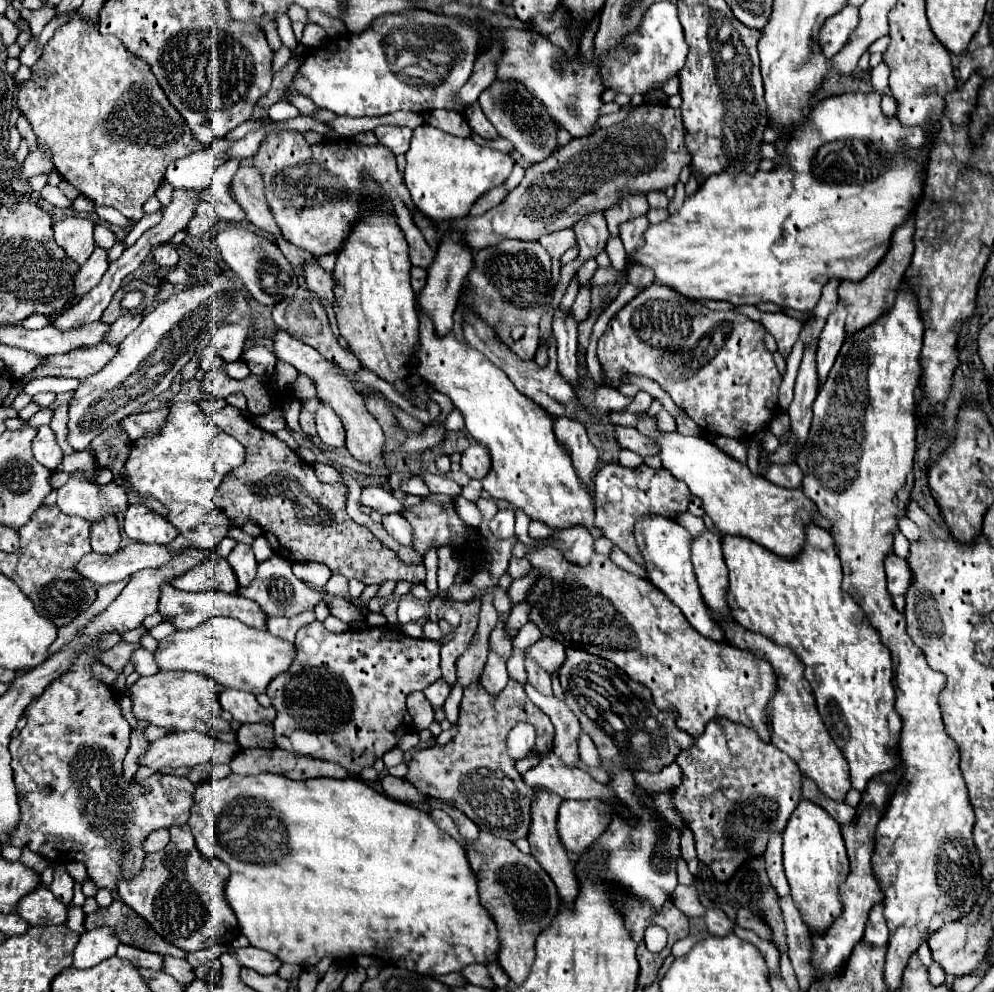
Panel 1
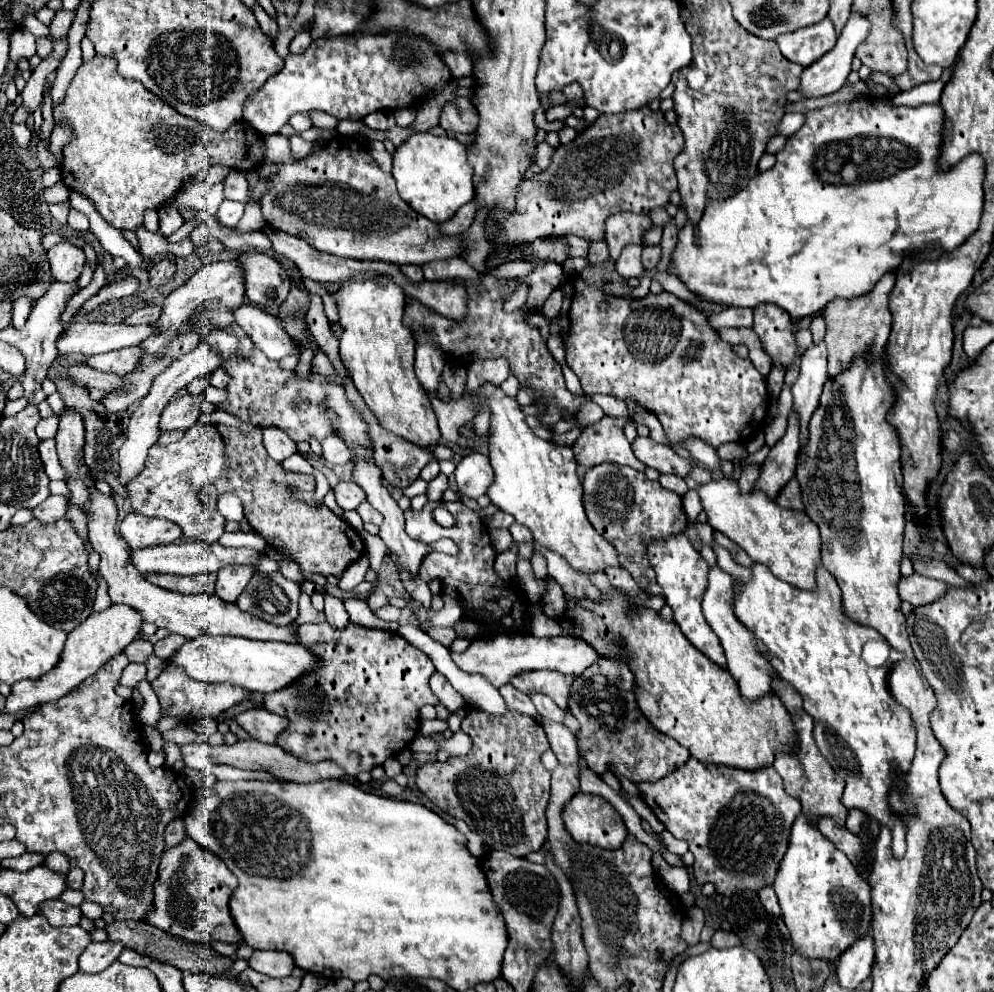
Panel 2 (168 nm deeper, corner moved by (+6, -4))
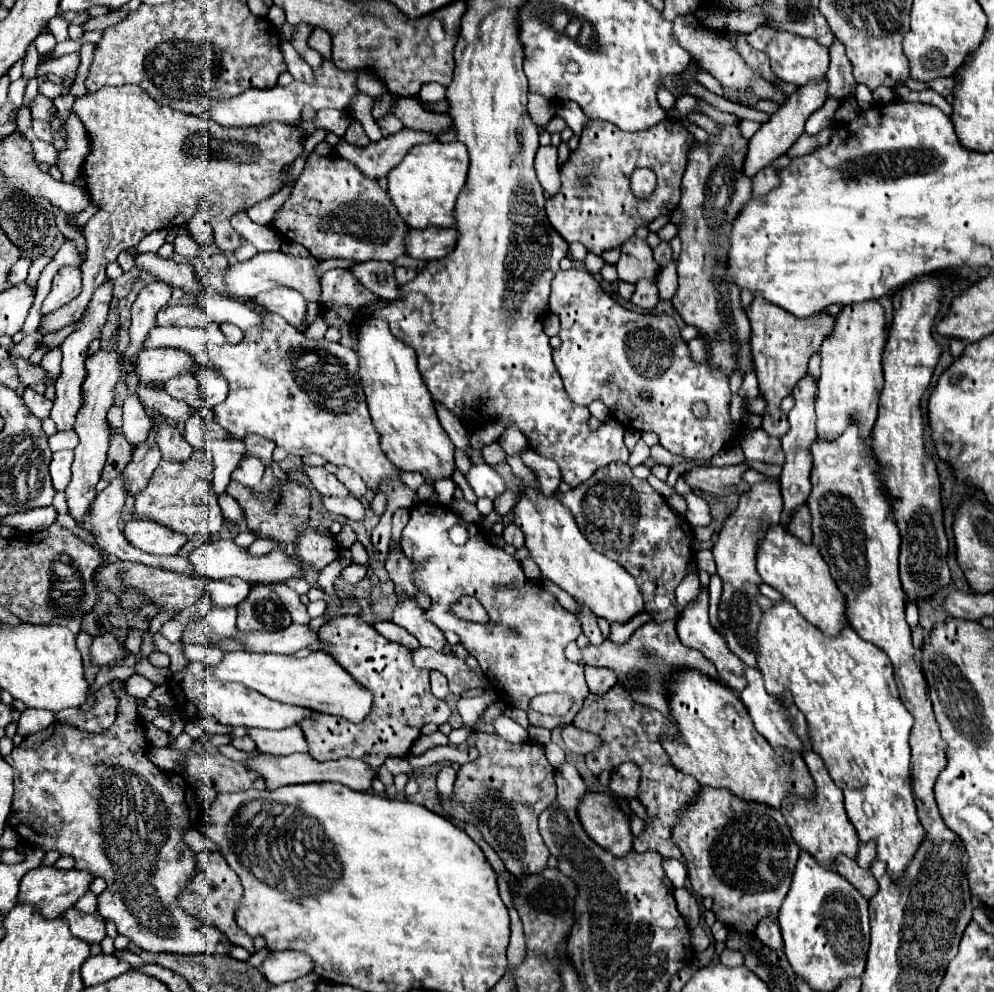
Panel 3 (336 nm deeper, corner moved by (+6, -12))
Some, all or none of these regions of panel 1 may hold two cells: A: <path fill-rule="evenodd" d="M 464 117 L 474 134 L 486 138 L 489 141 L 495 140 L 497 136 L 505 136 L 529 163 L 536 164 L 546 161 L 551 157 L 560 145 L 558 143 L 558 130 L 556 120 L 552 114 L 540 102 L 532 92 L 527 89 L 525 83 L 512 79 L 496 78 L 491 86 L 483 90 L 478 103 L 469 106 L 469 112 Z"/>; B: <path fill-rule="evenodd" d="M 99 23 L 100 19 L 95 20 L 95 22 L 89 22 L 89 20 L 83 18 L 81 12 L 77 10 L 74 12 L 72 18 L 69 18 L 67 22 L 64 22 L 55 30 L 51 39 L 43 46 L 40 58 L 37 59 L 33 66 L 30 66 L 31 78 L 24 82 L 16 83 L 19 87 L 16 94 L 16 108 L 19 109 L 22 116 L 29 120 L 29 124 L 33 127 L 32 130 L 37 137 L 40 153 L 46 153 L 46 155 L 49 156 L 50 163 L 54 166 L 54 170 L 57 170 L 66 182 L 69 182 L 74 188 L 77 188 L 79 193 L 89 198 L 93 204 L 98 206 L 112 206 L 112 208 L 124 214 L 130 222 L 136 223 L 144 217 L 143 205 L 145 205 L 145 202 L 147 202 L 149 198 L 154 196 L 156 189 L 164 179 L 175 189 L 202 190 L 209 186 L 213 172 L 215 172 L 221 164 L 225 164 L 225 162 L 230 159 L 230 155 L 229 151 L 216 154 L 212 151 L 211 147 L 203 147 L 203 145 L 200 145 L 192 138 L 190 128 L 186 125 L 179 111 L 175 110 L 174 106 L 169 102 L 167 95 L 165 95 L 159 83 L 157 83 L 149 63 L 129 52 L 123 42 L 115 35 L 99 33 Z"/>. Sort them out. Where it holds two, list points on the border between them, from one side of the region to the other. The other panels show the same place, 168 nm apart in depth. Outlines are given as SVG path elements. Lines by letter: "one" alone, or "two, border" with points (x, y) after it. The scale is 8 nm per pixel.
A: two, border (478, 103), (484, 116), (500, 134)
B: two, border (204, 148), (175, 159), (165, 169), (164, 178)

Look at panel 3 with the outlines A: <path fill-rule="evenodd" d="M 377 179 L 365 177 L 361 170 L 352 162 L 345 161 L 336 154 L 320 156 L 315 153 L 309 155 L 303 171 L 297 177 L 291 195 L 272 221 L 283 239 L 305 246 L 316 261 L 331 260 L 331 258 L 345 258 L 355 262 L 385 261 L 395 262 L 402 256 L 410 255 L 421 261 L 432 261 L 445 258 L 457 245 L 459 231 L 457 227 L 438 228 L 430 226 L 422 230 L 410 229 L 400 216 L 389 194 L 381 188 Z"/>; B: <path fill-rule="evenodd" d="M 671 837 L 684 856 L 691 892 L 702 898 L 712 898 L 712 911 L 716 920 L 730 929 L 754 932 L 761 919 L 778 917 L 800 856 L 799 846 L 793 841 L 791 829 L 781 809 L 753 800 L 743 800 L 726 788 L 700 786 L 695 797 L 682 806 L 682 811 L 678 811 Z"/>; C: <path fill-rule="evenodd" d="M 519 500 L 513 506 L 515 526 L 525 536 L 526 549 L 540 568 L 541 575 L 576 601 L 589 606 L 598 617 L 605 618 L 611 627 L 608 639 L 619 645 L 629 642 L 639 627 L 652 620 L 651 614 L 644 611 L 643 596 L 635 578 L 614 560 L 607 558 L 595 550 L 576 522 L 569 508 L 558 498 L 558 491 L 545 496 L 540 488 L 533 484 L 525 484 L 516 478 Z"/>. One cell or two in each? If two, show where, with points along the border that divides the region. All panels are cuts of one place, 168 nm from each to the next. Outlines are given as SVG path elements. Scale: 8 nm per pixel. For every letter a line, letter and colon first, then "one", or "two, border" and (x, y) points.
A: two, border (410, 229), (404, 239), (407, 254)
B: one
C: two, border (643, 611), (640, 611), (626, 621), (610, 623)

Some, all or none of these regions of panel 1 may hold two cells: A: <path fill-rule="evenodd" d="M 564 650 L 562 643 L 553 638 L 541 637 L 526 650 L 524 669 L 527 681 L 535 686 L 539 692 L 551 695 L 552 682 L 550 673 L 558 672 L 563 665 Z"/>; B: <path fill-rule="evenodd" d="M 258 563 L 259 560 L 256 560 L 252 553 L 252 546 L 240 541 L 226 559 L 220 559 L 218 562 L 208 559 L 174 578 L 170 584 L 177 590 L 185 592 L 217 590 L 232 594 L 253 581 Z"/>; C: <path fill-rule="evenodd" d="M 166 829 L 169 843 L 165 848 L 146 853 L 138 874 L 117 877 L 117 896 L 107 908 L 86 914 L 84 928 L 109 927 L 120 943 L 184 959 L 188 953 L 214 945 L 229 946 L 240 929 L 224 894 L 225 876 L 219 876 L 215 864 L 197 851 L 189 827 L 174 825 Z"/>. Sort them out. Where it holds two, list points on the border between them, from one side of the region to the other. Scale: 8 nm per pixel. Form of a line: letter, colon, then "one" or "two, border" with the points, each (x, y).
A: two, border (526, 657), (532, 657), (549, 673)
B: two, border (226, 559), (234, 573), (240, 586)
C: two, border (117, 895), (160, 937), (169, 944), (180, 948), (186, 954)

